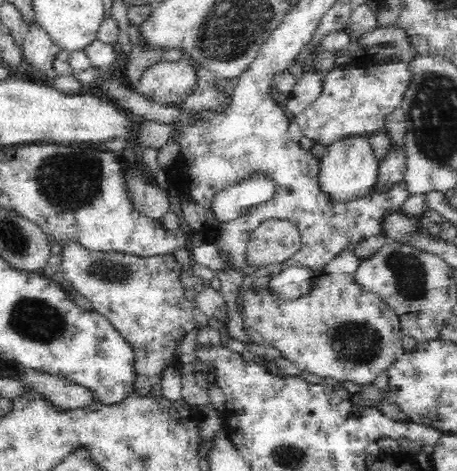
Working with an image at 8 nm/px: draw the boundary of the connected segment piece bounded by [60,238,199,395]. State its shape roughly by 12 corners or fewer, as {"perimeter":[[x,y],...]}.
{"perimeter":[[61,244],[60,274],[132,345],[150,394],[198,327],[172,254]]}

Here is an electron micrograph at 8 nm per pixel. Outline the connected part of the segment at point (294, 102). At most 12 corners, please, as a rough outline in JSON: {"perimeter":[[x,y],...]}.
{"perimeter":[[310,68],[282,106],[295,117],[318,100],[324,75]]}

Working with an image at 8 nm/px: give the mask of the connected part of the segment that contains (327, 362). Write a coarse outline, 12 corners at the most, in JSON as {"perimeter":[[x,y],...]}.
{"perimeter":[[351,274],[294,300],[244,288],[243,324],[298,370],[374,385],[399,316]]}

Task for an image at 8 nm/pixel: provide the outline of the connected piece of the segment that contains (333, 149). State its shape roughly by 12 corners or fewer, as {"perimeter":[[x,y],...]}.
{"perimeter":[[368,137],[321,157],[321,190],[335,202],[375,191],[381,161]]}

